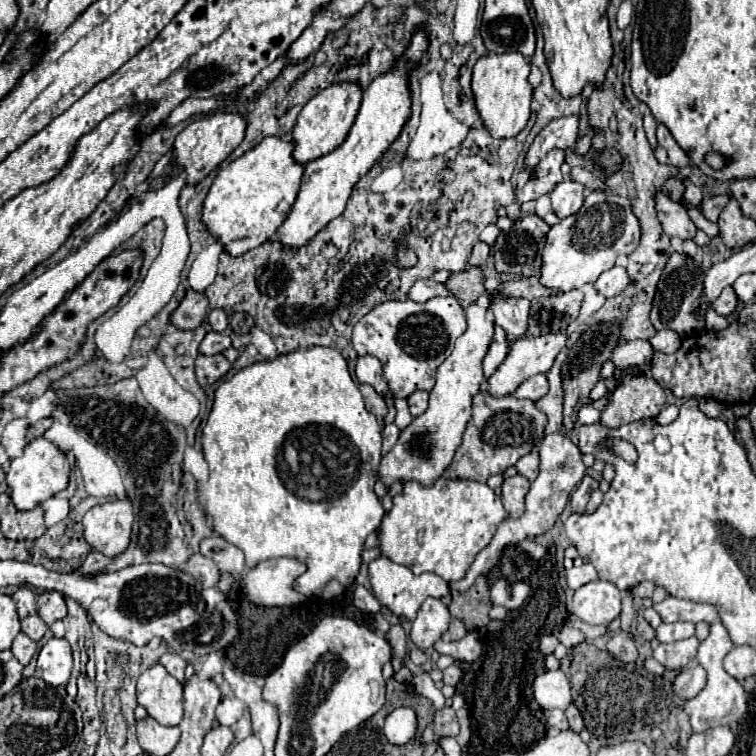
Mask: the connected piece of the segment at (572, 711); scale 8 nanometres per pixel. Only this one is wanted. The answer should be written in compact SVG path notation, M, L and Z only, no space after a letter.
M571 704L567 710L565 710L565 716L567 716L567 722L569 722L569 730L575 730L577 734L583 730L583 718L579 714L579 710L575 708L575 704Z

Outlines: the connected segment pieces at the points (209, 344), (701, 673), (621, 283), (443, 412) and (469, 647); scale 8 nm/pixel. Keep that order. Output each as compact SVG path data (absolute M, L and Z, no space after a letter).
M209 332L203 342L199 344L199 352L205 356L213 356L213 354L221 354L223 350L227 350L231 346L231 338L227 334L221 332Z
M693 664L681 670L681 674L673 682L673 690L677 696L689 700L695 698L695 694L699 694L699 690L703 690L705 684L707 684L707 672L703 670L703 666Z
M613 266L611 270L603 272L603 274L597 278L595 290L601 292L603 296L607 296L607 298L613 298L613 296L617 296L619 292L623 292L627 284L629 284L629 276L627 276L625 268Z
M485 300L471 304L465 312L467 312L467 332L461 338L457 338L455 350L439 366L437 382L429 392L429 408L401 432L393 450L385 458L381 458L379 476L387 488L395 480L401 482L417 480L423 486L431 486L451 464L453 454L461 444L465 426L471 420L471 400L479 392L479 386L483 382L481 362L487 354L487 346L491 344L491 334L495 334L495 324L487 318Z
M469 632L467 636L463 636L461 640L455 640L455 642L443 642L443 640L437 640L435 646L433 646L439 654L447 654L455 660L463 660L463 662L473 662L479 658L481 654L481 640L477 634Z

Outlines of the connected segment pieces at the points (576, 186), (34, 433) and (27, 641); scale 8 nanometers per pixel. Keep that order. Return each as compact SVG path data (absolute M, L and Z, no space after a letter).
M563 180L555 186L555 190L551 192L551 202L553 202L553 210L559 218L567 218L571 214L577 214L579 208L583 206L583 186L579 182L573 180Z
M43 418L43 420L39 420L37 424L29 426L29 430L27 430L27 442L31 442L33 438L43 436L43 432L45 432L45 430L47 430L51 424L53 424L53 420L51 420L51 418Z
M19 632L19 634L17 634L17 638L13 640L11 652L15 654L15 658L17 658L23 666L27 666L27 664L29 664L29 660L33 658L33 654L37 652L37 644L35 644L27 634Z

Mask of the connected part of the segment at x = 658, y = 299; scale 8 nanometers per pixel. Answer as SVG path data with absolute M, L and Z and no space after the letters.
M671 254L667 266L663 268L661 280L657 284L657 294L653 300L653 312L651 312L651 322L657 330L661 328L671 328L675 330L679 336L687 336L687 334L699 334L701 330L701 320L697 320L693 316L693 310L699 306L699 294L701 294L701 286L703 286L703 270L699 268L697 260L687 258L683 254Z

